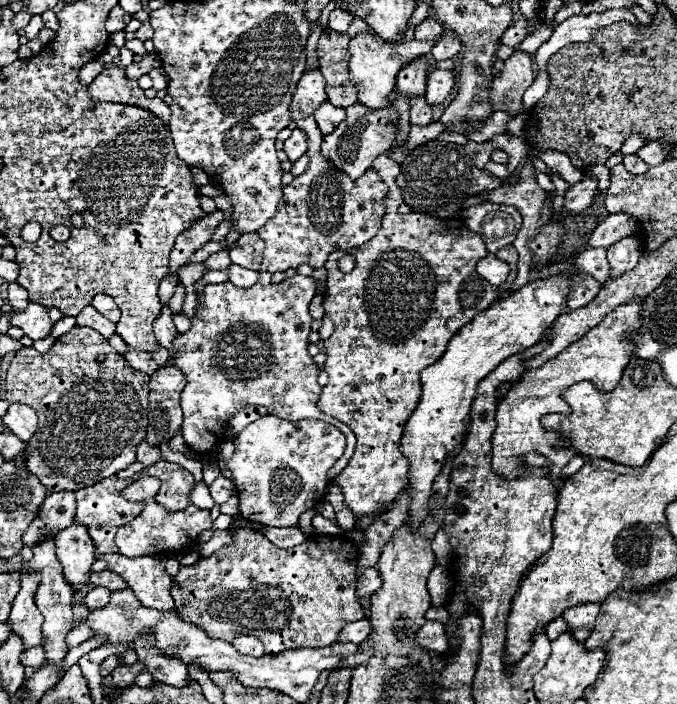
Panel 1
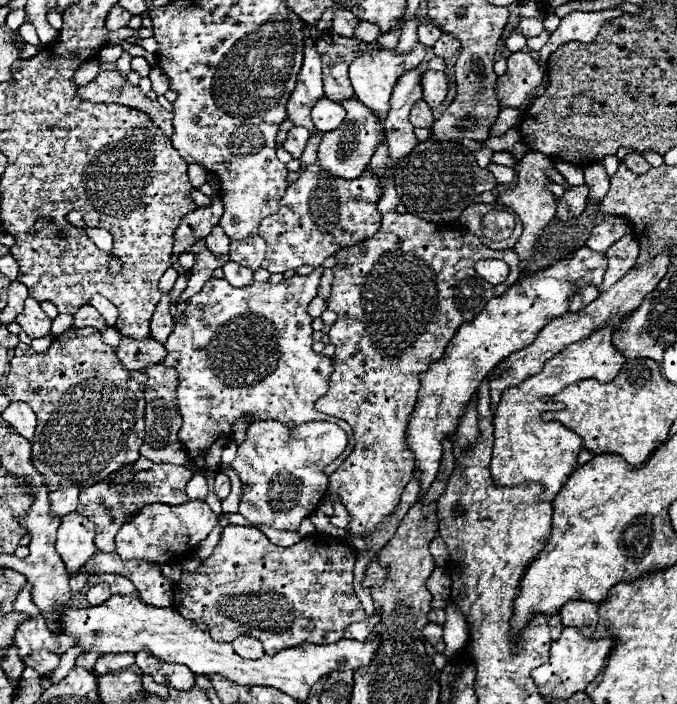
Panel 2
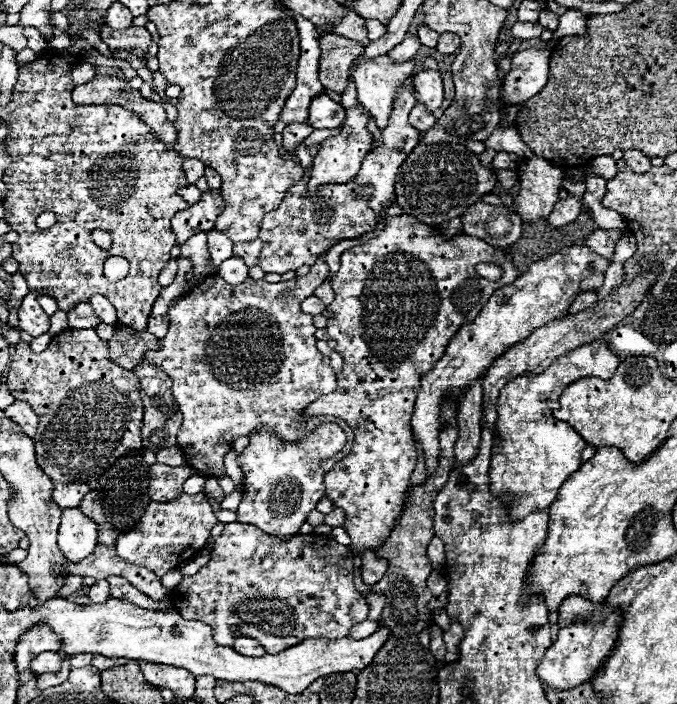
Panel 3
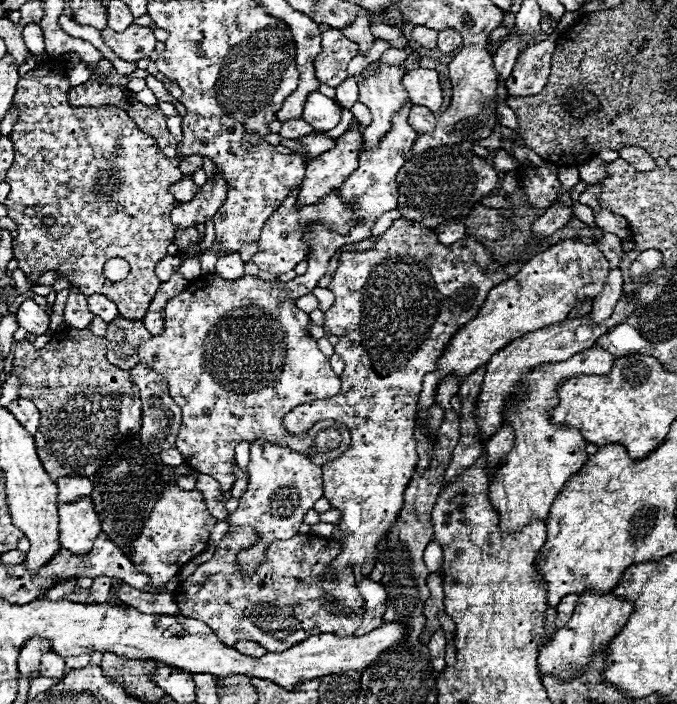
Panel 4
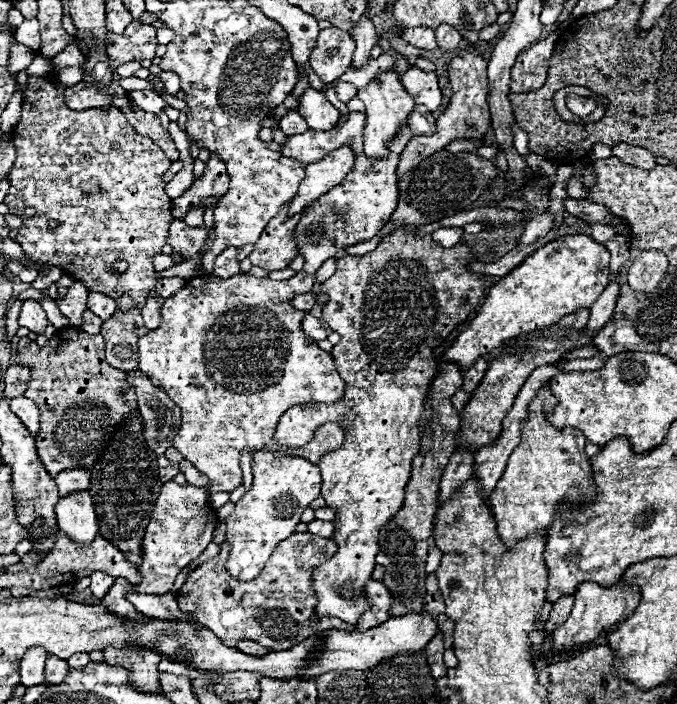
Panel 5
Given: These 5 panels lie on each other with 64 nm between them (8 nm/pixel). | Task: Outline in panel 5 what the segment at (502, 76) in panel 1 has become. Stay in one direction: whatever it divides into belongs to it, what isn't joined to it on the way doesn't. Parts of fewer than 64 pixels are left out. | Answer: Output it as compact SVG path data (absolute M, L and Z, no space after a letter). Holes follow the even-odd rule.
M552 32L546 40L540 40L518 54L516 64L512 66L510 92L534 92L544 86L556 38L558 32Z

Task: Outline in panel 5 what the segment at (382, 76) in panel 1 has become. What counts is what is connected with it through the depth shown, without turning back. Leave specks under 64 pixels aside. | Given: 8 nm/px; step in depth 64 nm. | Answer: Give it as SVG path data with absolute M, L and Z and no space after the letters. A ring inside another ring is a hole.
M394 68L380 72L368 86L358 90L358 98L366 104L366 128L364 128L364 152L370 158L382 158L386 156L386 144L394 138L398 128L406 124L408 112L414 108L412 96L402 88L400 76Z

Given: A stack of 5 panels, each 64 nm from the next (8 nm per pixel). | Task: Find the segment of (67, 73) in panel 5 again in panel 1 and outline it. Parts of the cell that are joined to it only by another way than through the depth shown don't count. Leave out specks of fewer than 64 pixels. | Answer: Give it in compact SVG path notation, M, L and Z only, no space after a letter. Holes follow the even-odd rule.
M88 62L88 64L84 64L82 70L80 70L80 82L90 84L102 70L104 70L104 62Z

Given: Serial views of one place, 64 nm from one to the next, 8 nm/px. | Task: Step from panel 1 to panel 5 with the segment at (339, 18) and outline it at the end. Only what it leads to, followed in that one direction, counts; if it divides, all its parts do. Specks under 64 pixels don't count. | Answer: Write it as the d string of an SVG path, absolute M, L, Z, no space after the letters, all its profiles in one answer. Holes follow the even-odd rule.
M360 18L354 28L350 30L350 36L356 42L356 50L354 50L354 66L362 68L368 64L370 60L370 50L374 48L374 44L378 42L378 32L374 28L374 24L368 18Z

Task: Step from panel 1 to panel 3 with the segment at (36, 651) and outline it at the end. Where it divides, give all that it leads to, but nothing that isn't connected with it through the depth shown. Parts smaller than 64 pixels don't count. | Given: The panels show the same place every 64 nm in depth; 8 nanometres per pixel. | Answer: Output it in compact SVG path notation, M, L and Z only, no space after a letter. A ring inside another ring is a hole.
M44 652L44 654L38 654L32 662L30 662L30 668L36 672L36 674L46 674L46 672L58 672L60 670L60 654L56 652Z

